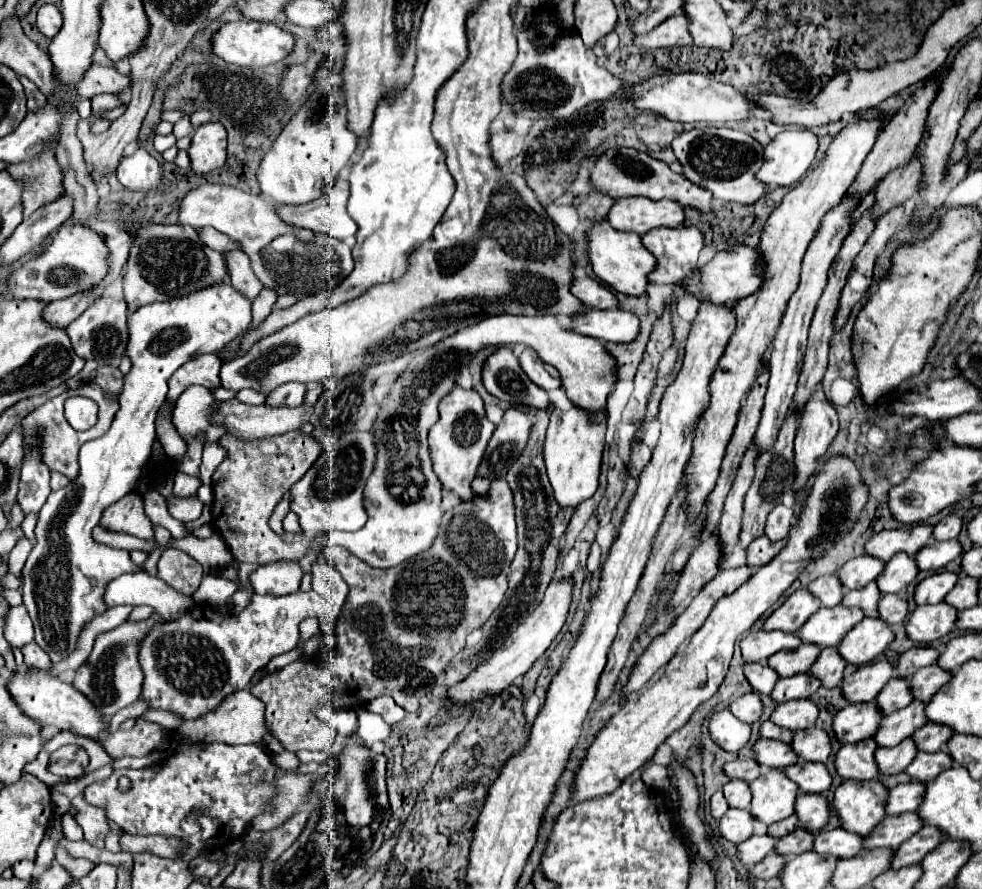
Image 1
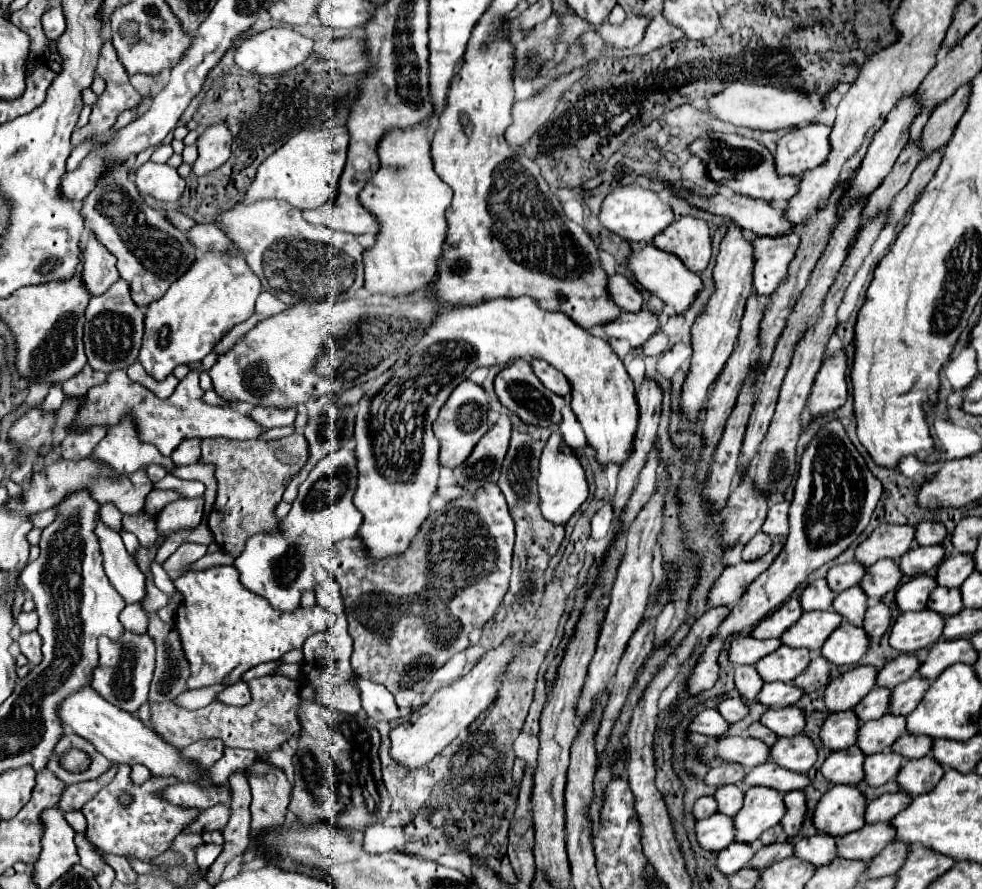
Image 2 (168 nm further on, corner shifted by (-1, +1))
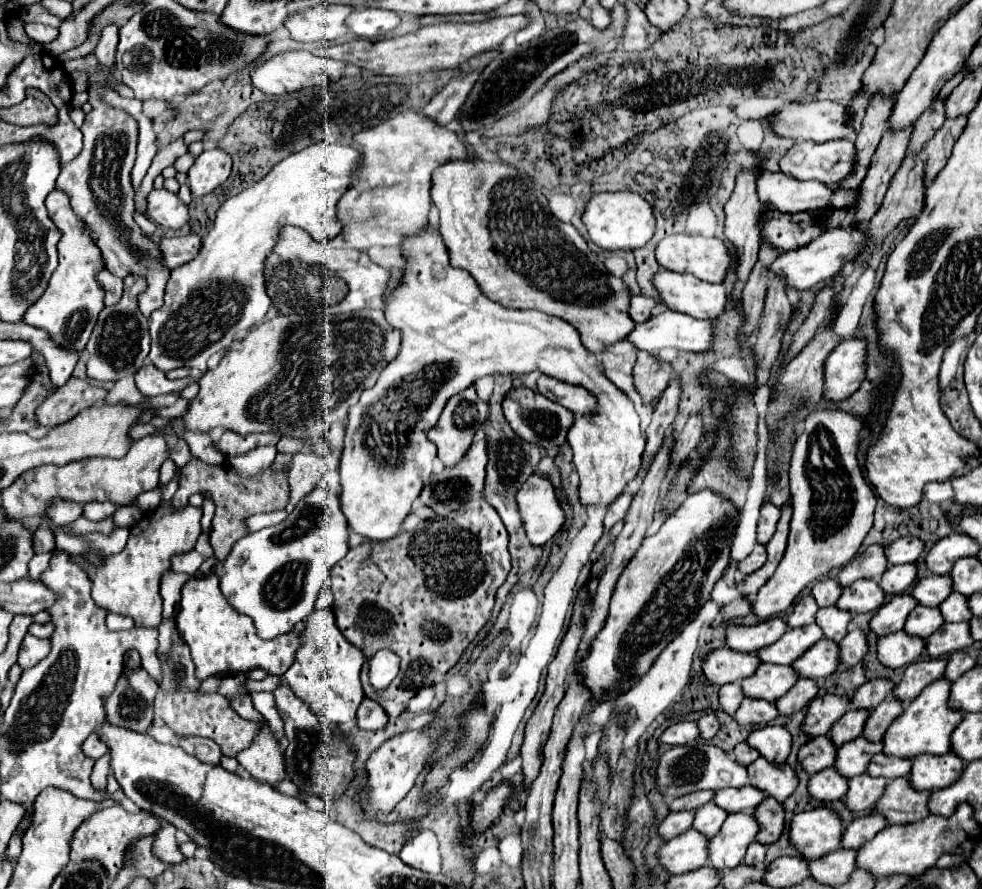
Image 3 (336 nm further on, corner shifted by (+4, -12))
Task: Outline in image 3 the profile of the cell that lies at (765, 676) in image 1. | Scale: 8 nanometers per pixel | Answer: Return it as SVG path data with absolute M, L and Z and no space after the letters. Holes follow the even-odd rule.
M737 682L725 684L725 686L719 688L719 704L721 704L721 708L723 708L729 716L735 714L735 710L737 710L739 704L741 704L741 700L743 700L743 692L741 692L741 686L739 686Z

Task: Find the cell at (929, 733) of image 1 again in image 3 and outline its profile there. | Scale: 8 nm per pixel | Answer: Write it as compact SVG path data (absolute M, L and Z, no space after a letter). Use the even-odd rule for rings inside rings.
M875 754L873 760L869 762L867 774L883 776L887 780L893 780L893 778L907 776L909 768L911 768L911 760L903 760L903 758L895 758L895 756L885 756L885 754Z

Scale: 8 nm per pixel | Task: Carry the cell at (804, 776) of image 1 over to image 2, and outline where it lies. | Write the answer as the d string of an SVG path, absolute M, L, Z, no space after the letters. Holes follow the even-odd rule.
M762 763L758 767L754 767L746 779L744 779L746 787L752 785L768 785L774 787L778 791L796 791L796 789L806 789L810 785L810 777L806 773L798 775L796 771L786 771L784 767L778 767L776 763Z

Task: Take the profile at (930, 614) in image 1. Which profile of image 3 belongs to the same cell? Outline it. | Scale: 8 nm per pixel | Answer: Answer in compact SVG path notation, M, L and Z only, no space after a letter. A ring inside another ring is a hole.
M893 632L877 642L877 656L889 668L909 666L925 654L925 642L907 632Z

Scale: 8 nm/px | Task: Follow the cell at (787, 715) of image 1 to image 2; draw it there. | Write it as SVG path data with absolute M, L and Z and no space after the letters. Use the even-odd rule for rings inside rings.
M790 705L784 709L768 709L762 719L762 725L772 729L778 737L792 737L796 733L802 733L806 727L806 713L804 709Z

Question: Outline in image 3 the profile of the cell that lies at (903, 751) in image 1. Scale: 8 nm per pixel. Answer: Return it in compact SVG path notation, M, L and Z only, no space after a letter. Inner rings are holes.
M853 776L849 780L849 790L845 796L845 806L851 812L861 812L867 808L873 808L875 802L881 798L883 790L887 786L885 778L873 778L873 776Z

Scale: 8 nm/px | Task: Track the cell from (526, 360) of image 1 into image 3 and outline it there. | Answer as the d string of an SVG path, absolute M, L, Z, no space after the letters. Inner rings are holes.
M541 376L537 380L537 390L549 400L569 408L575 414L593 414L597 412L597 400L587 388L565 384L553 376Z

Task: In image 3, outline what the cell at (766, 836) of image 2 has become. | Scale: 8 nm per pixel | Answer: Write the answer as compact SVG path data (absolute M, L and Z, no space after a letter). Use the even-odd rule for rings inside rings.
M751 842L749 848L747 848L747 854L745 854L745 858L743 858L743 864L764 869L766 867L764 864L765 852L767 852L767 848L765 848L763 844Z

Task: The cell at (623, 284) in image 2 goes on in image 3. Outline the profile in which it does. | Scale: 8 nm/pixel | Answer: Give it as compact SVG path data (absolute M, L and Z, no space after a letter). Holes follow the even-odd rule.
M639 294L639 296L631 298L629 314L635 322L645 322L645 320L649 320L649 316L653 316L653 310L655 312L659 310L659 306L661 306L659 298L647 298L647 296Z

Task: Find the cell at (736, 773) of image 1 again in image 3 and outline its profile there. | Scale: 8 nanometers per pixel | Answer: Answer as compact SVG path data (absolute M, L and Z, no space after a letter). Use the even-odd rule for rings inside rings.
M705 790L705 792L693 792L693 794L689 794L689 796L681 796L681 798L671 800L671 802L667 804L667 808L669 808L671 812L679 812L679 810L695 810L695 808L699 808L699 806L711 802L713 794L715 794L715 792L709 792L709 790Z

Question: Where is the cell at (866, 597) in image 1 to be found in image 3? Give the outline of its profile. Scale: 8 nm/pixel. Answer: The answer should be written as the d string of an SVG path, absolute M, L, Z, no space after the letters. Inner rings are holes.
M829 606L829 608L819 608L817 612L817 620L819 628L823 630L823 636L839 642L845 634L847 634L847 626L851 622L851 614L839 610L837 606Z

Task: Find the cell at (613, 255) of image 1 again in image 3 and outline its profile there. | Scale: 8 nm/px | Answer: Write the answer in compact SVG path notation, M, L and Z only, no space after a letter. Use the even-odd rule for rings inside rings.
M665 268L655 274L655 286L667 308L701 320L719 318L729 302L723 284L703 282L691 274L677 274Z

